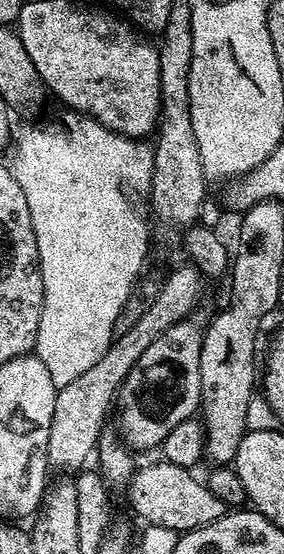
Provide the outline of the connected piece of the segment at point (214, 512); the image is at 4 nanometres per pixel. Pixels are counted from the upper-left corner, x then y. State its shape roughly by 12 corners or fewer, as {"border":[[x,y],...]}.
{"border":[[138,467],[129,504],[146,525],[180,534],[225,516],[190,469]]}

